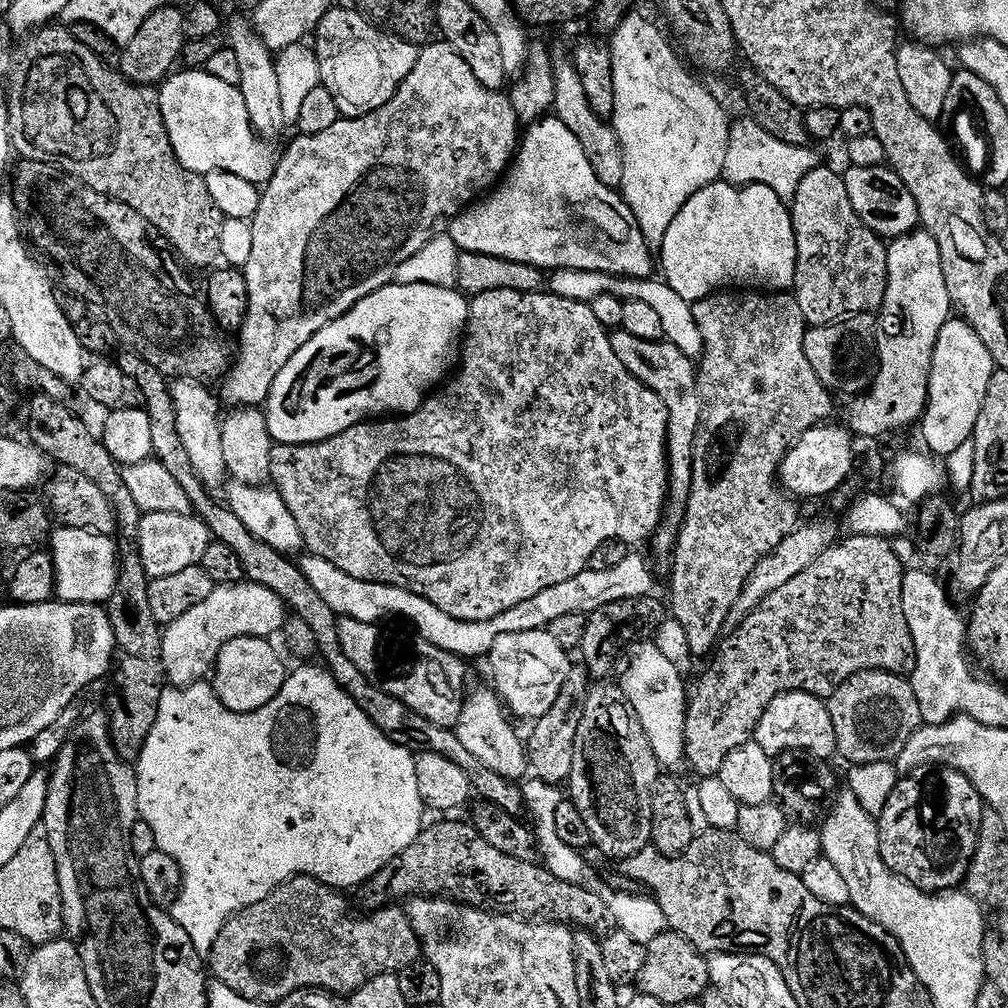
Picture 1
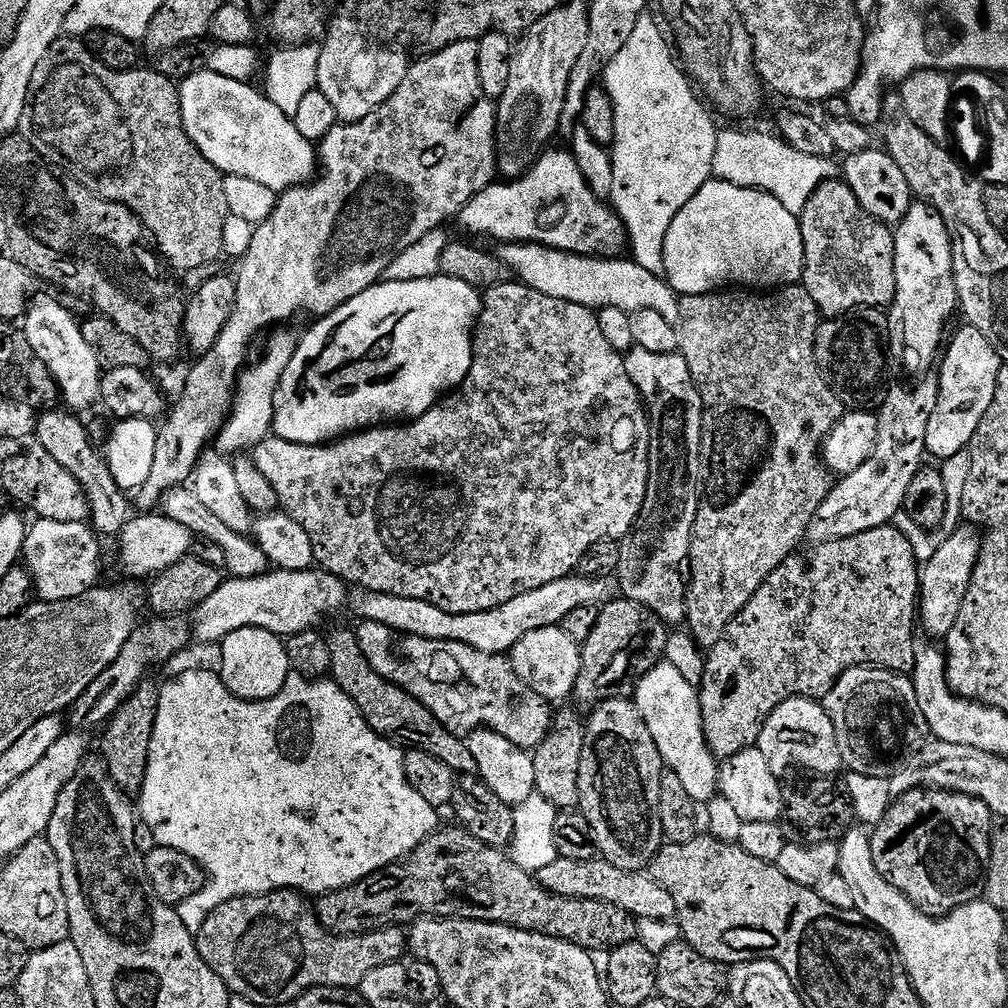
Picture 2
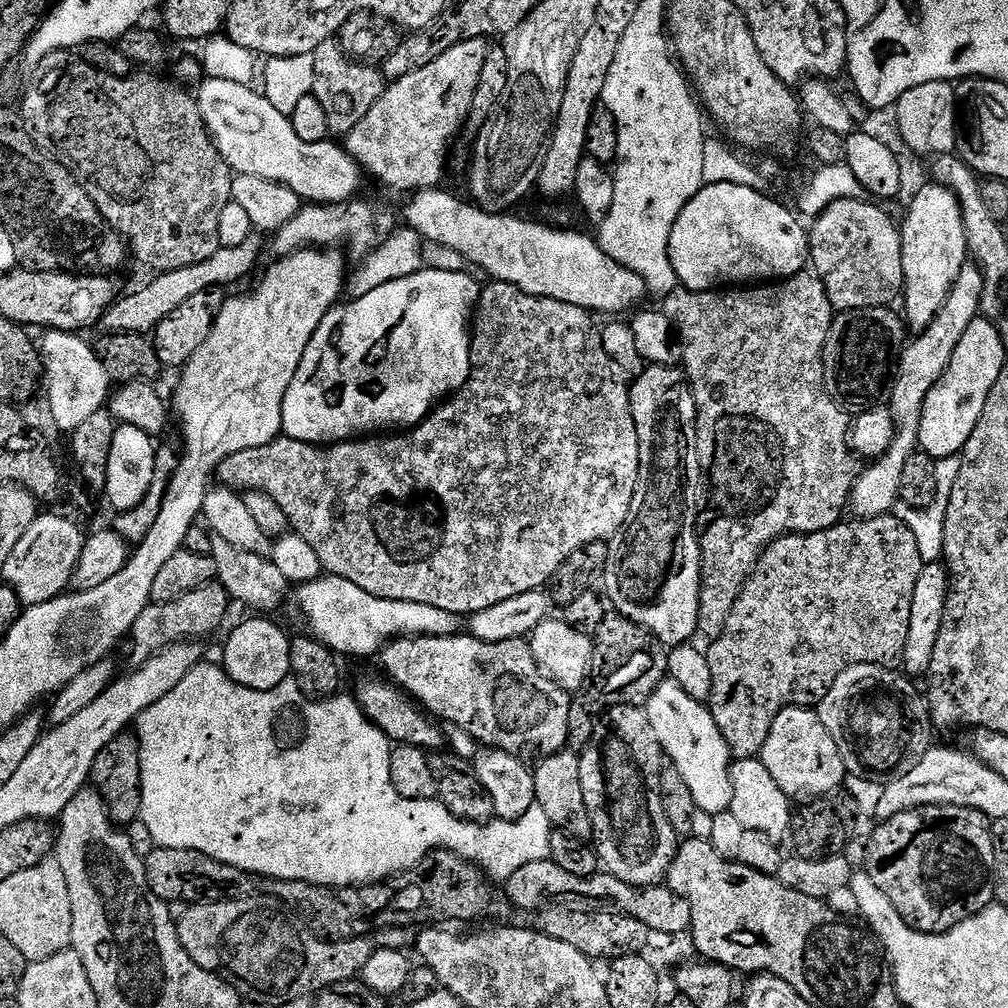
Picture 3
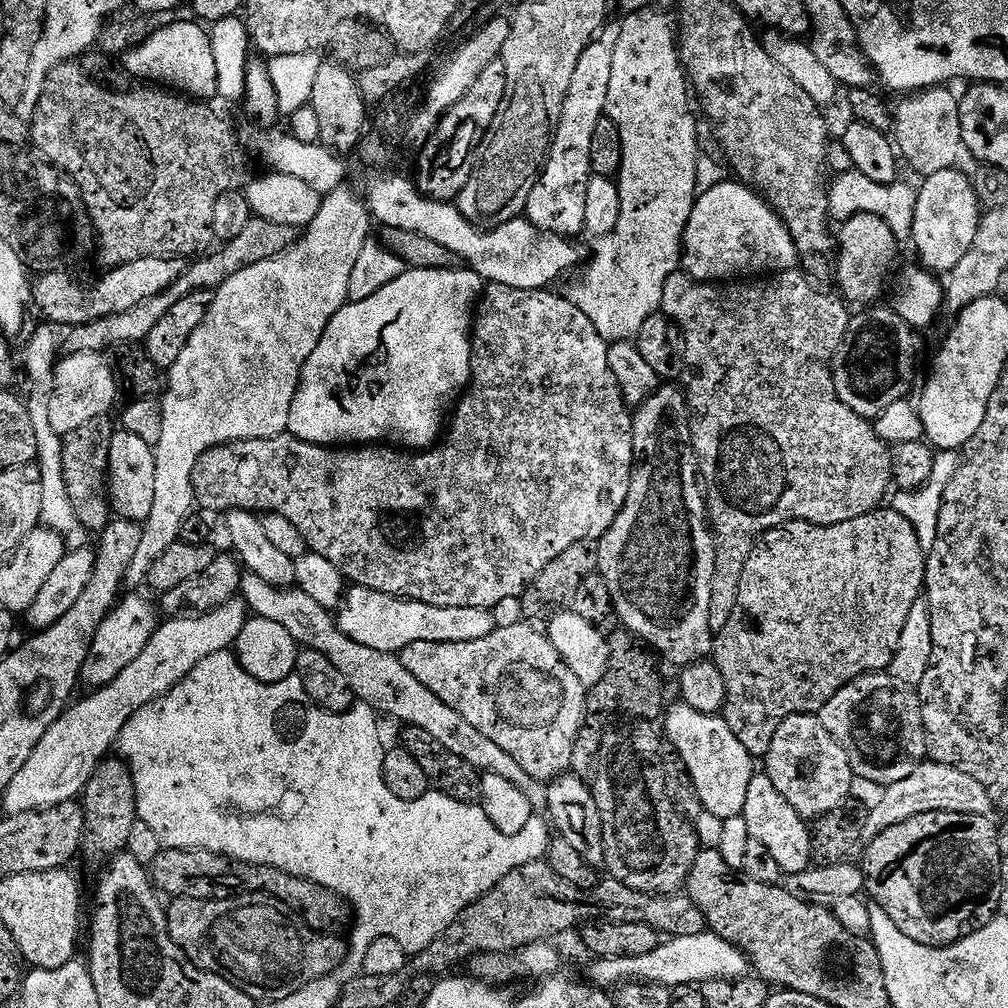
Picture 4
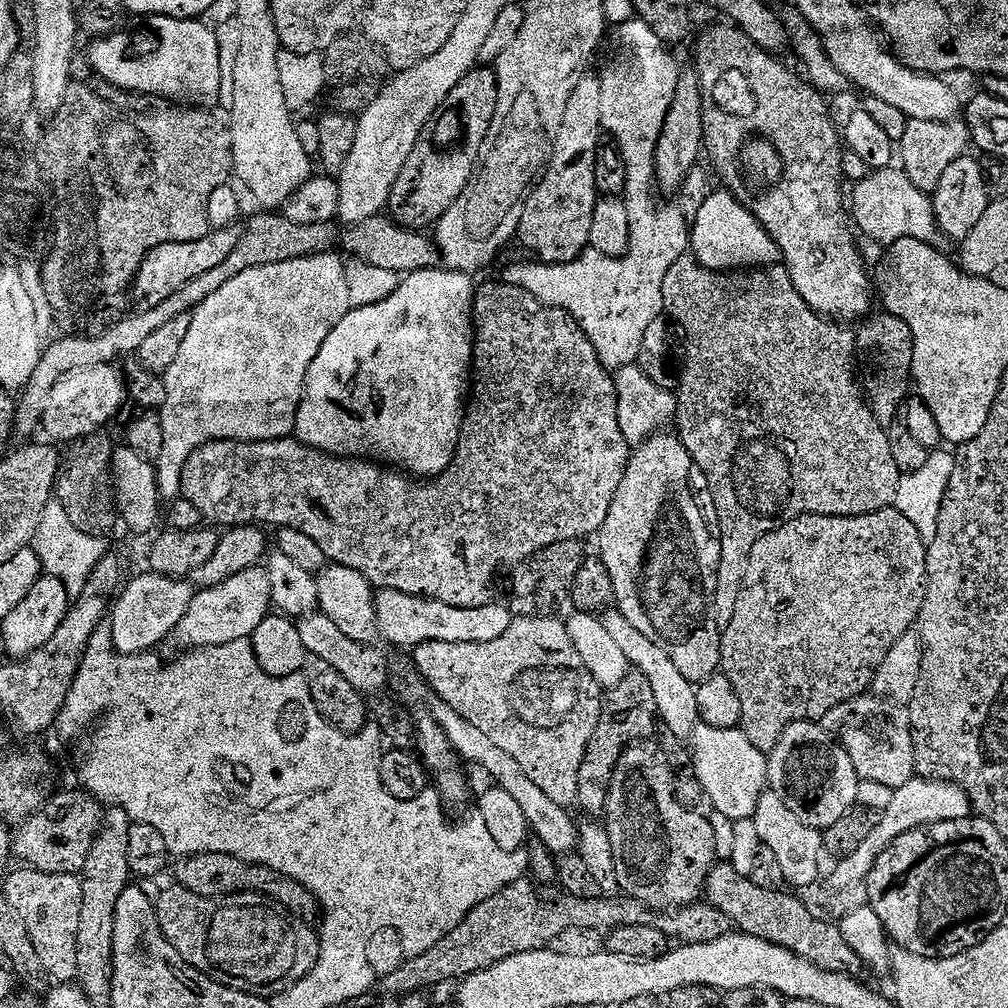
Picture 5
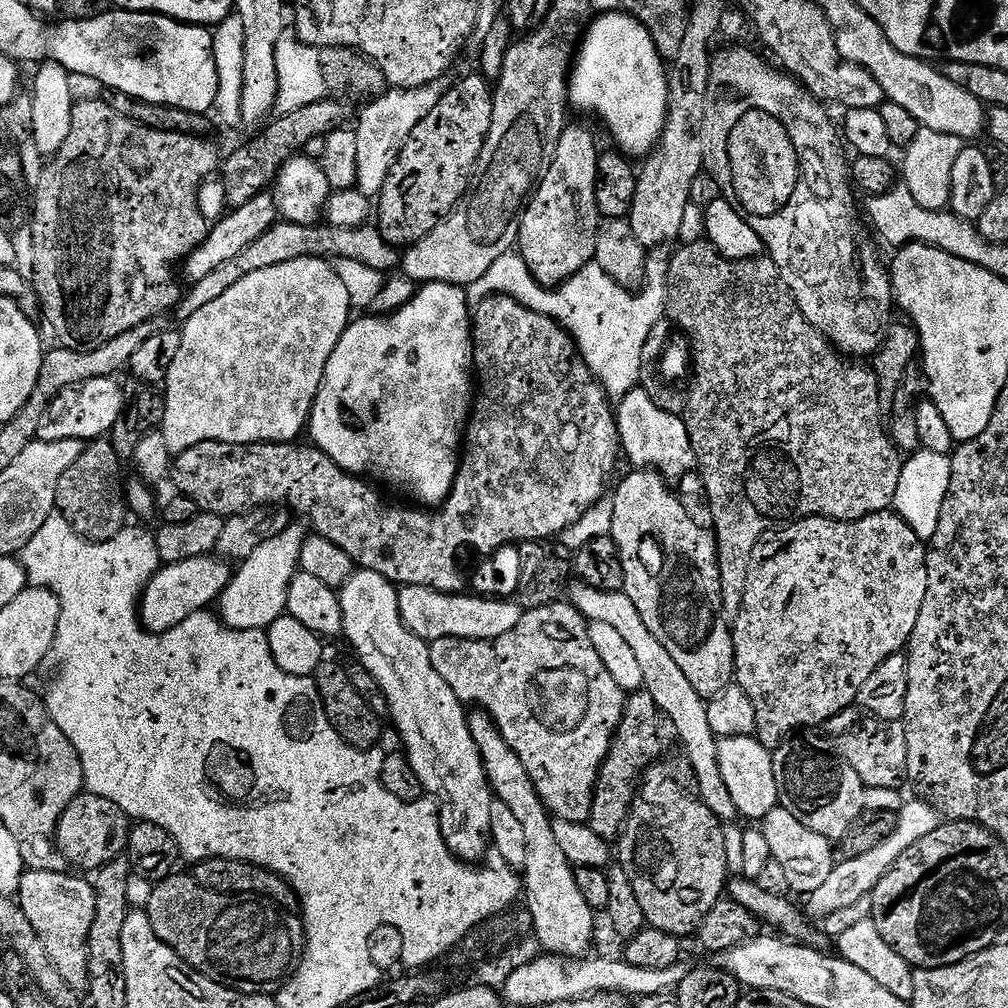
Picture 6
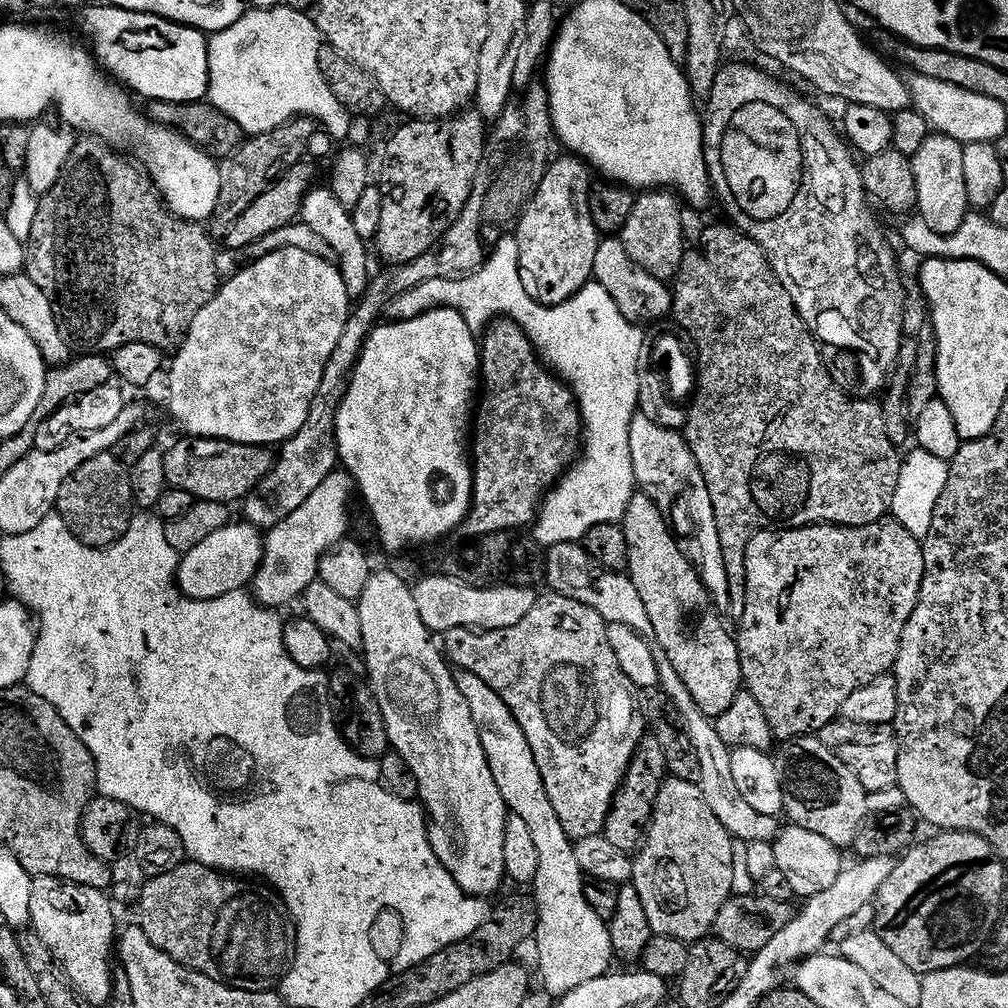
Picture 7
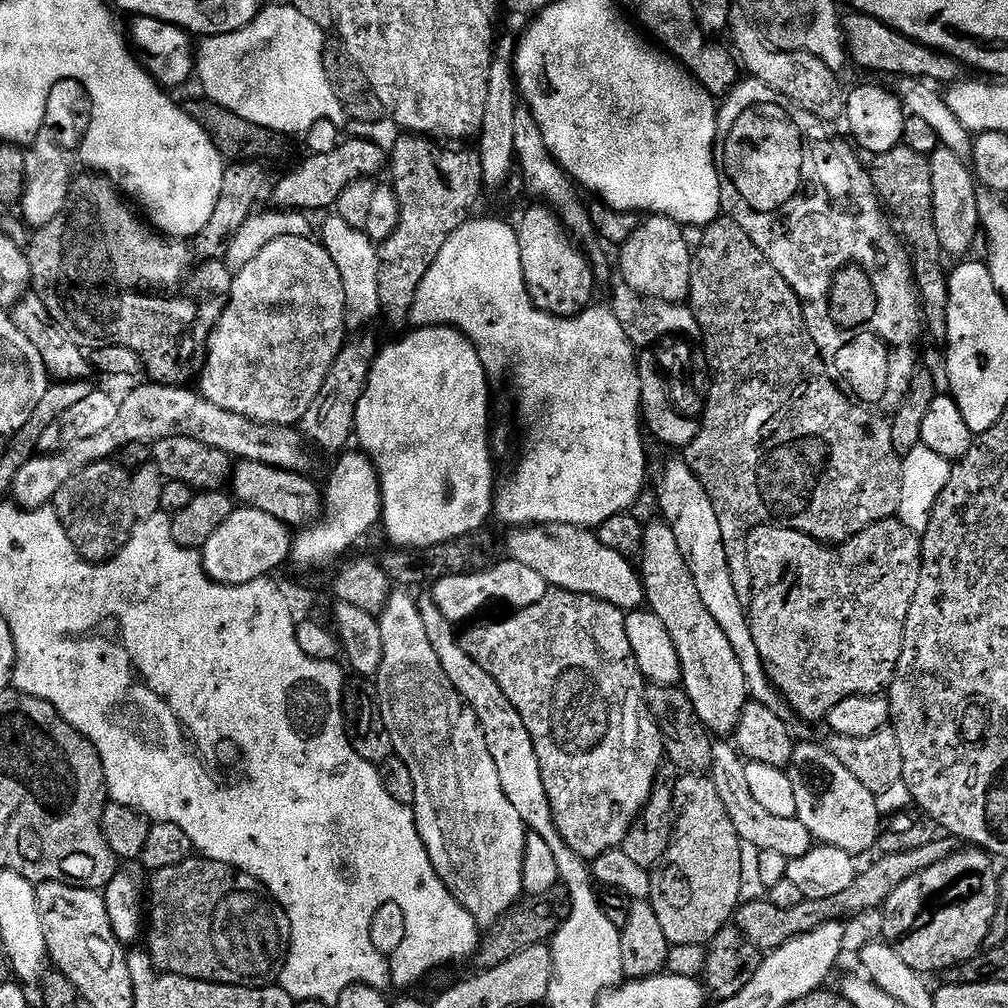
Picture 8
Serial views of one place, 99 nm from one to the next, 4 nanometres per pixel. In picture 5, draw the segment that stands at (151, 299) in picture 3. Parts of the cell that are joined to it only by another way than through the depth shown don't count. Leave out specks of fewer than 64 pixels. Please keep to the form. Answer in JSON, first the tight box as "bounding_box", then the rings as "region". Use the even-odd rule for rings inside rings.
{"bounding_box":[15,210,337,442],"region":[[[264,210],[259,213],[248,224],[248,229],[243,229],[238,246],[234,246],[234,254],[222,262],[222,266],[214,270],[206,270],[202,278],[194,278],[194,282],[186,282],[178,294],[170,294],[162,302],[145,307],[145,312],[136,312],[125,320],[117,319],[102,334],[97,336],[73,336],[71,334],[61,335],[61,340],[56,340],[52,345],[45,347],[40,353],[38,370],[30,378],[28,387],[19,393],[16,402],[16,434],[15,439],[20,442],[28,442],[33,439],[35,432],[39,433],[42,428],[42,421],[46,414],[46,402],[50,402],[50,390],[58,386],[58,382],[66,374],[74,370],[82,370],[86,366],[98,366],[99,364],[117,363],[119,356],[128,356],[139,353],[142,342],[150,338],[161,329],[166,322],[178,318],[178,314],[192,312],[199,304],[206,302],[210,294],[222,290],[230,278],[238,278],[242,270],[250,270],[258,266],[270,266],[274,262],[290,262],[294,258],[306,258],[317,256],[323,252],[331,252],[337,246],[335,223],[311,224],[302,226],[302,222],[290,222],[290,218],[283,214],[277,214],[272,210]]]}

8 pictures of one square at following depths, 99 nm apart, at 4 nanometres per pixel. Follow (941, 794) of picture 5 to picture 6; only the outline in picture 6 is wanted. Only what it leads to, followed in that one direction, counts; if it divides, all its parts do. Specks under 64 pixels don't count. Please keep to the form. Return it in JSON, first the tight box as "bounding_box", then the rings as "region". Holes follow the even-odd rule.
{"bounding_box":[807,798,942,918],"region":[[[919,798],[909,799],[896,813],[896,828],[889,836],[882,838],[882,842],[878,842],[874,850],[866,850],[866,854],[858,854],[858,858],[841,859],[833,867],[830,878],[826,878],[826,883],[818,886],[818,890],[807,893],[807,915],[823,918],[830,914],[838,914],[838,910],[846,910],[846,906],[854,906],[858,898],[871,896],[881,878],[894,866],[894,862],[898,862],[898,858],[902,858],[902,854],[906,854],[906,850],[914,846],[914,842],[922,842],[926,834],[934,834],[934,830],[938,830],[941,823],[942,817],[932,805]]]}

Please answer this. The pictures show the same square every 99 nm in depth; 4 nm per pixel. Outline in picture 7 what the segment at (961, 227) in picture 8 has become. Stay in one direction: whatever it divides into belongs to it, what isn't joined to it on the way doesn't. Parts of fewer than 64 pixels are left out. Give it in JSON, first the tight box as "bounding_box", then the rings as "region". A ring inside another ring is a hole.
{"bounding_box":[910,134,970,236],"region":[[[929,134],[922,147],[910,158],[918,186],[916,208],[919,219],[924,220],[930,230],[935,230],[943,236],[954,234],[954,230],[958,230],[958,226],[962,226],[962,222],[970,214],[970,205],[966,198],[966,170],[962,166],[963,157],[963,144],[949,136]]]}

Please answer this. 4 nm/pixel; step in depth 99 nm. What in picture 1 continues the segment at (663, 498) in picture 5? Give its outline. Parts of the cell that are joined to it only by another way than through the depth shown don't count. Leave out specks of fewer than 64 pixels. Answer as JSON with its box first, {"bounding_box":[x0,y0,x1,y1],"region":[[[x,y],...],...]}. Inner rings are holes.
{"bounding_box":[611,330,701,553],"region":[[[623,330],[611,333],[614,354],[622,358],[626,370],[638,378],[662,402],[668,411],[668,503],[664,519],[656,529],[654,545],[660,552],[671,553],[676,547],[684,515],[688,513],[688,499],[692,489],[692,455],[696,449],[696,433],[700,430],[701,402],[696,385],[697,365],[678,346],[664,340],[646,342],[646,338],[634,338],[634,334]]]}

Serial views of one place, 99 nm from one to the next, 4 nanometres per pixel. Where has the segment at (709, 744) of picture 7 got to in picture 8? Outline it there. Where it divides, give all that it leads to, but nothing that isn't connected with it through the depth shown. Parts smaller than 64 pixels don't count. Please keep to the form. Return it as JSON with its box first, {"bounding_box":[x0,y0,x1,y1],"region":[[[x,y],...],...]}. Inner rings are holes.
{"bounding_box":[710,742,814,861],"region":[[[716,742],[716,745],[711,745],[710,779],[714,782],[718,798],[722,800],[722,806],[726,806],[726,814],[730,814],[730,822],[734,822],[734,830],[741,841],[754,846],[759,853],[774,851],[789,861],[801,852],[807,852],[814,844],[810,830],[806,830],[806,826],[802,826],[802,822],[796,818],[774,818],[774,814],[766,814],[766,810],[762,810],[762,805],[754,799],[754,794],[750,794],[750,786],[746,786],[744,765],[745,761],[731,743]]]}

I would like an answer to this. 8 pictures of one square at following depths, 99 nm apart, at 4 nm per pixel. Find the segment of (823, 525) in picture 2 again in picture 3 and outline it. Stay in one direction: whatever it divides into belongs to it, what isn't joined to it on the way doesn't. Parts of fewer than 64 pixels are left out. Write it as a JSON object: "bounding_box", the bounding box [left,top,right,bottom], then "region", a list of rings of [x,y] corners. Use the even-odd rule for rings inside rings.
{"bounding_box":[850,262,984,520],"region":[[[975,262],[964,264],[958,274],[958,278],[954,282],[954,286],[950,290],[950,294],[946,298],[946,302],[942,306],[942,310],[938,310],[934,322],[930,322],[930,326],[923,328],[919,335],[917,335],[920,337],[913,344],[911,341],[904,351],[901,352],[900,363],[896,365],[896,374],[892,381],[890,399],[886,404],[892,412],[892,426],[894,429],[892,445],[890,450],[886,450],[884,456],[873,459],[869,463],[872,465],[865,472],[863,469],[857,475],[856,485],[852,487],[852,498],[850,501],[850,512],[852,512],[851,515],[853,517],[869,520],[875,516],[889,515],[895,509],[900,494],[899,484],[902,478],[902,470],[906,466],[907,459],[918,451],[922,406],[926,402],[926,394],[930,394],[930,390],[934,390],[934,386],[942,378],[946,366],[950,366],[950,358],[954,358],[954,350],[958,347],[958,341],[961,340],[962,334],[966,334],[970,322],[974,322],[981,315],[980,303],[982,302],[983,285],[984,275],[980,272],[980,265]]]}

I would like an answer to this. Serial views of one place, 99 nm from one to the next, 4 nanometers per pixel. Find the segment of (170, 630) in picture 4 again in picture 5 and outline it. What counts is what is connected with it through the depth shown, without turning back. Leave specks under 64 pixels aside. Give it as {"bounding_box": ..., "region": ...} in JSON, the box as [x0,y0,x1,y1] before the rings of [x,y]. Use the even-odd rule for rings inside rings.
{"bounding_box":[170,566,272,650],"region":[[[257,566],[242,570],[242,574],[234,574],[226,582],[222,582],[217,588],[202,588],[193,595],[190,610],[178,622],[178,626],[172,632],[170,644],[180,648],[176,650],[191,650],[194,648],[209,648],[210,646],[226,646],[226,642],[238,642],[252,637],[262,626],[262,622],[270,614],[272,608],[272,590],[270,578],[263,567]]]}

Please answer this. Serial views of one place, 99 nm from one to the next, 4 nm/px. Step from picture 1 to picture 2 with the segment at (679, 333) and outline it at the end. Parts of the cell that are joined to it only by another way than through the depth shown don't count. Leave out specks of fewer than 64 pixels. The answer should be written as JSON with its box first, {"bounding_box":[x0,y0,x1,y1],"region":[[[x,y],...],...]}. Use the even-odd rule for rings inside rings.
{"bounding_box":[498,242,681,325],"region":[[[509,242],[499,245],[498,255],[519,283],[550,298],[574,302],[593,310],[617,308],[629,314],[654,310],[663,314],[671,324],[679,325],[681,297],[663,275],[646,270],[631,258],[576,256],[573,252],[559,252],[541,244]]]}

